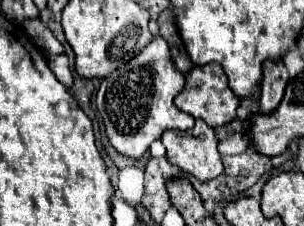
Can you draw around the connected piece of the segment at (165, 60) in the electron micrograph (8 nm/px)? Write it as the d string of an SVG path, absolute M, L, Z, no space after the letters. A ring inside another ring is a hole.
M155 36L153 42L123 68L103 78L95 104L111 146L119 154L139 160L163 132L193 128L195 118L189 118L189 114L177 110L173 104L173 98L183 90L183 84L185 76L173 66L169 46L161 36Z

